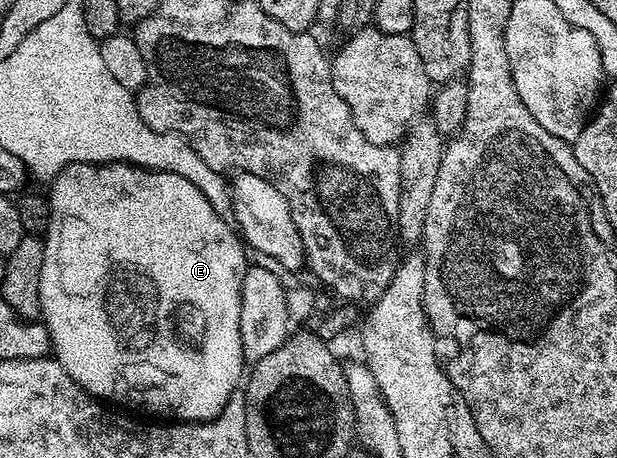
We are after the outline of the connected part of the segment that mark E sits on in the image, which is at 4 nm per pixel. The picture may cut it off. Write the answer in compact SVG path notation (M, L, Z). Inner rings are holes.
M113 161L106 165L91 165L80 163L78 165L67 165L57 177L51 178L52 190L46 193L48 198L48 227L43 234L44 262L42 263L42 275L38 283L38 295L40 296L40 317L44 326L50 331L52 340L52 353L54 359L78 383L87 391L91 397L95 397L104 403L111 403L116 407L129 405L132 409L141 409L144 413L153 413L156 419L175 419L176 421L213 421L219 413L224 410L224 404L237 392L236 384L241 384L246 373L246 362L244 359L244 348L242 347L242 331L240 330L240 316L242 315L242 279L246 268L244 261L245 246L241 238L234 232L233 226L228 225L220 218L220 213L208 202L208 197L201 186L190 183L190 179L182 179L177 173L167 173L161 169L141 169L139 165L126 165L123 161Z

